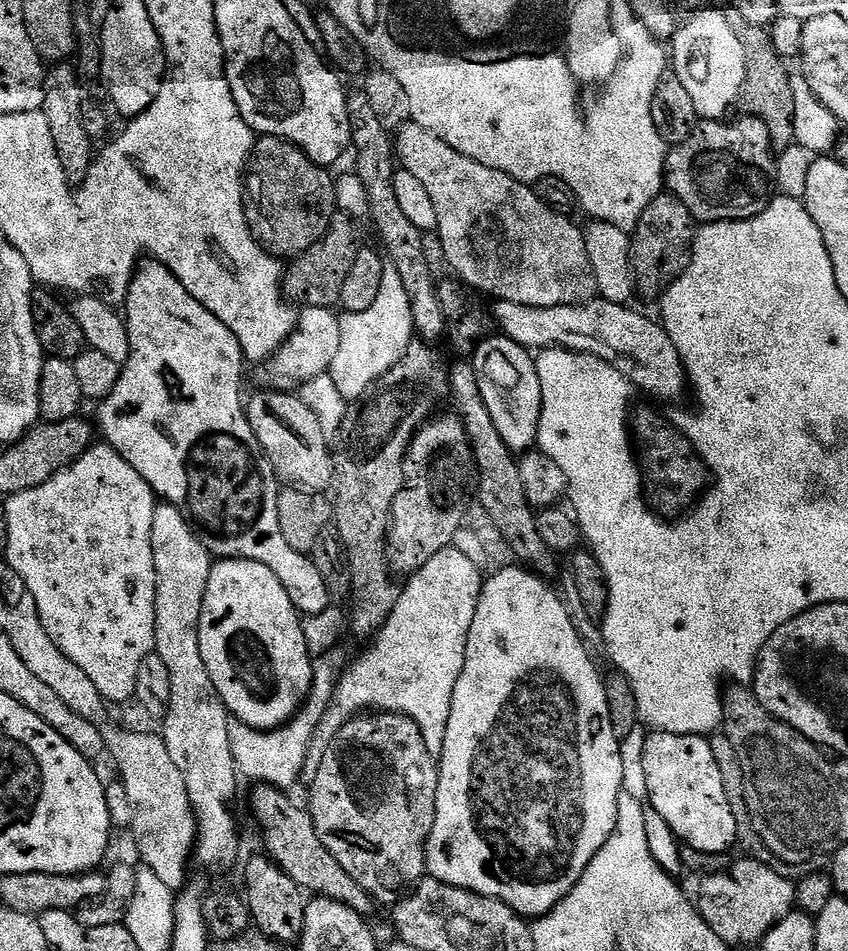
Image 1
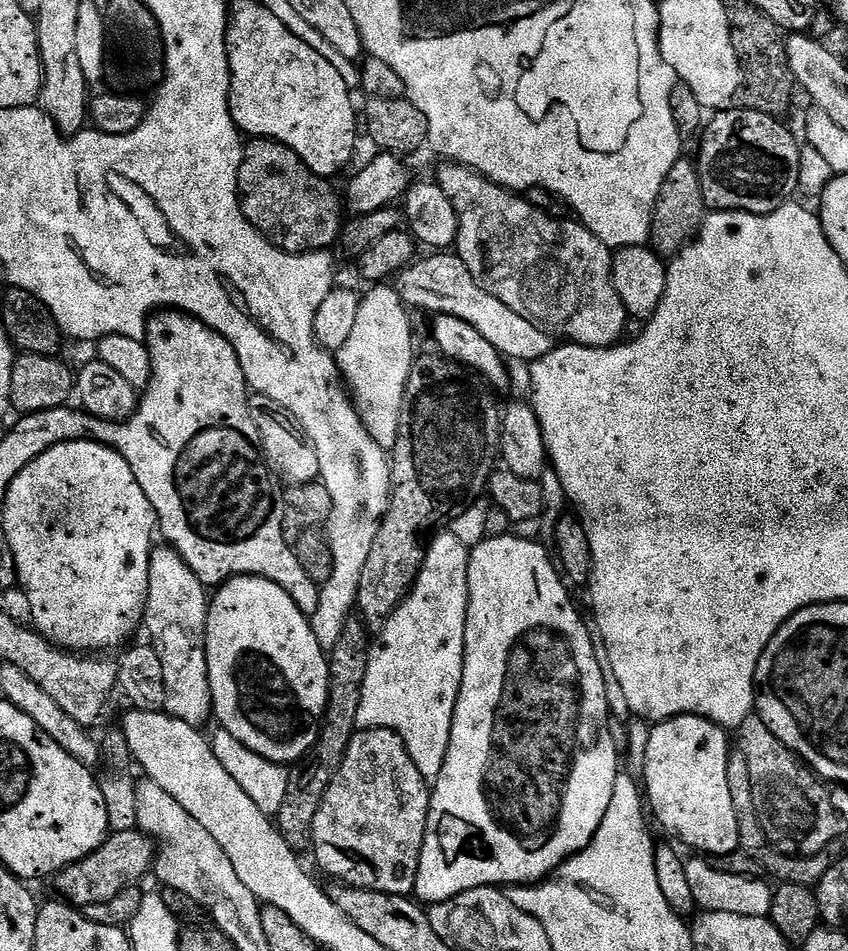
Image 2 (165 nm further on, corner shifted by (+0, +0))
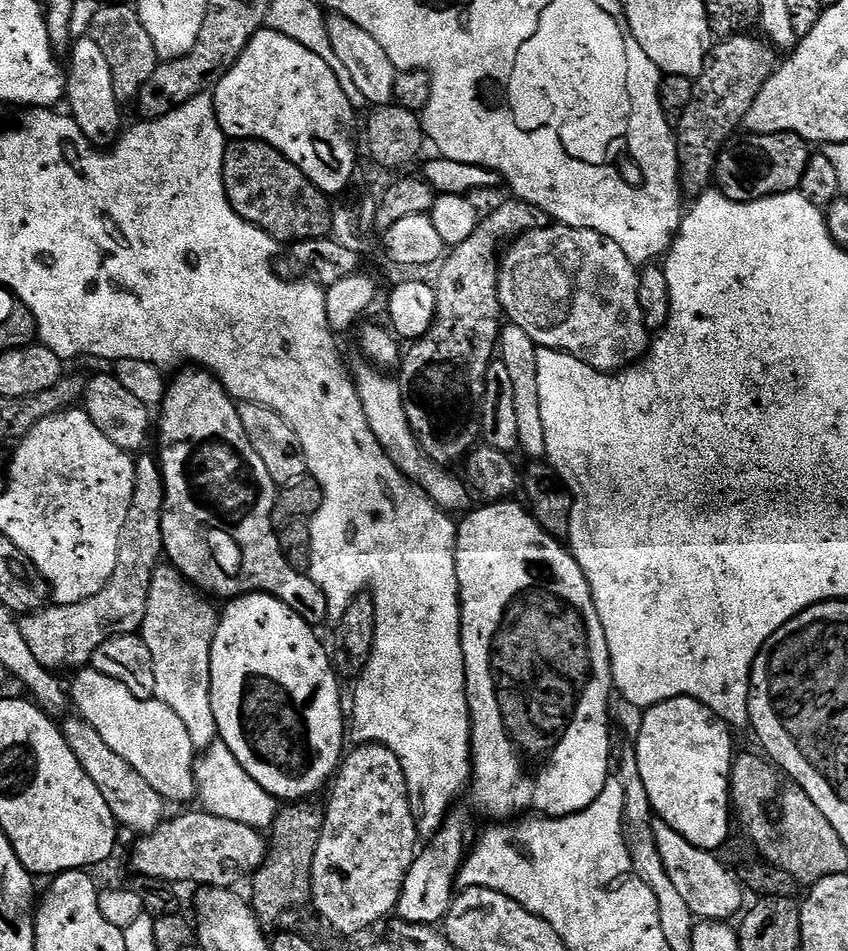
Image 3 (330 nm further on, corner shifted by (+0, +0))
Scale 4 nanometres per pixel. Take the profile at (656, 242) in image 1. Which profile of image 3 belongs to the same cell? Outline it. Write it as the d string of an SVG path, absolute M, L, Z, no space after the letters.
M752 34L740 35L744 36L732 36L721 44L720 41L713 43L708 49L708 56L704 59L704 69L700 71L699 76L695 77L692 85L690 106L686 106L686 110L675 125L676 157L680 163L680 190L685 197L703 196L709 191L716 171L716 155L720 153L720 149L724 147L729 137L743 125L750 106L754 106L754 98L758 98L762 86L771 78L777 67L777 53L767 39L755 40L754 37L748 36Z

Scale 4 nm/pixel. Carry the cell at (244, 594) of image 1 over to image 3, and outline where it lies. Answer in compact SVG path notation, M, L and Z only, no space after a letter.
M253 592L223 606L210 650L212 709L219 739L230 746L242 770L277 801L311 801L315 792L329 787L346 752L346 708L340 705L341 681L333 657L316 637L317 629L276 597Z

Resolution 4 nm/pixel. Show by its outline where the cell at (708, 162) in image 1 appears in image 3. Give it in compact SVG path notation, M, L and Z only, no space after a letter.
M757 132L740 135L733 135L716 155L714 184L723 196L739 204L749 204L767 196L780 196L799 189L810 155L807 140L789 132L769 136Z

